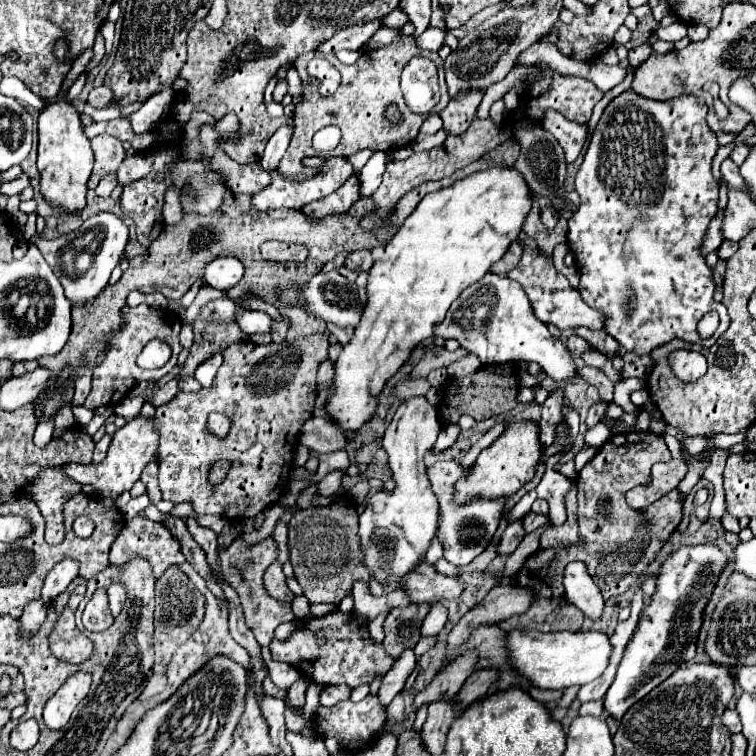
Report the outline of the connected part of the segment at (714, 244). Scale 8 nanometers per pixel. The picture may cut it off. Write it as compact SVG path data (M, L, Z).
M719 209L717 215L713 217L711 225L708 227L707 236L704 237L701 246L701 254L706 257L711 251L715 251L723 243L723 231L721 231L721 221L723 221L725 211Z

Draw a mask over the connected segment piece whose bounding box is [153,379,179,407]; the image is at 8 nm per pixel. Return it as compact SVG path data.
M171 379L167 385L163 385L161 387L161 391L153 397L153 405L155 407L161 407L161 405L165 405L165 403L169 403L175 395L177 395L177 383L179 383L179 379Z

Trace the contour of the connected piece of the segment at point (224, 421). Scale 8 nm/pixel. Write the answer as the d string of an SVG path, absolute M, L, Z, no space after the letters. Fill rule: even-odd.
M221 413L209 415L209 431L215 433L217 437L225 437L225 433L229 431L229 419Z

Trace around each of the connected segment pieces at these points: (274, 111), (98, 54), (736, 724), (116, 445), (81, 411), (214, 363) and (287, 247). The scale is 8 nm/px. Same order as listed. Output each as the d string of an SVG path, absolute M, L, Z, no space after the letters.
M273 77L273 79L271 79L271 83L269 83L269 85L267 85L267 89L265 89L265 107L267 107L267 113L269 113L269 115L273 115L273 117L283 117L283 105L281 105L281 103L277 103L277 101L273 99L275 83L277 83L277 79Z
M97 31L97 35L95 35L95 45L93 45L93 51L95 51L95 57L93 57L91 65L87 65L87 69L85 69L85 71L91 71L95 65L99 65L99 61L101 61L101 59L103 59L103 55L105 55L105 39L103 39L101 31Z
M727 709L723 715L723 725L731 731L731 733L741 733L741 719L739 713L735 709Z
M137 415L131 421L127 421L121 429L115 431L113 441L109 445L107 457L93 465L81 465L81 463L69 463L67 465L67 475L77 479L79 483L91 485L97 489L97 493L101 493L103 497L111 497L117 499L123 491L129 491L133 487L133 483L141 477L143 469L147 467L147 463L157 459L157 441L159 441L159 431L155 427L155 417L143 417Z
M71 405L71 410L73 412L77 424L79 425L88 424L94 417L94 411L83 407L83 405Z
M221 353L213 355L209 361L205 361L203 365L199 365L199 369L195 371L193 377L195 377L195 379L197 379L205 389L209 389L209 385L213 385L213 379L215 379L215 373L217 373L221 361L223 361Z
M267 241L260 247L263 259L271 261L305 261L307 249L301 243L281 243L281 241Z

